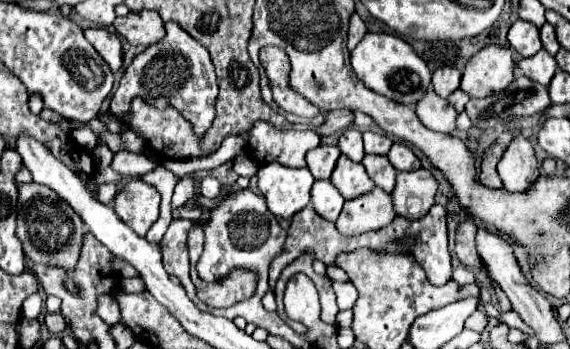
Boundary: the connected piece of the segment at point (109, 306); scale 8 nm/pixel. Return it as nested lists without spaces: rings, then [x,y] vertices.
[[[99,297],[99,317],[103,317],[109,325],[117,325],[121,323],[121,313],[117,307],[115,297]]]

